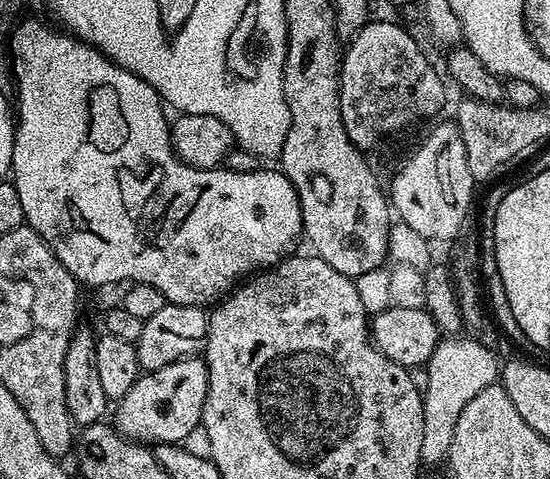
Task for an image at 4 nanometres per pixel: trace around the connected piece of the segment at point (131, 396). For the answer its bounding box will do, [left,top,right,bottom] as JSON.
[113,358,209,445]

